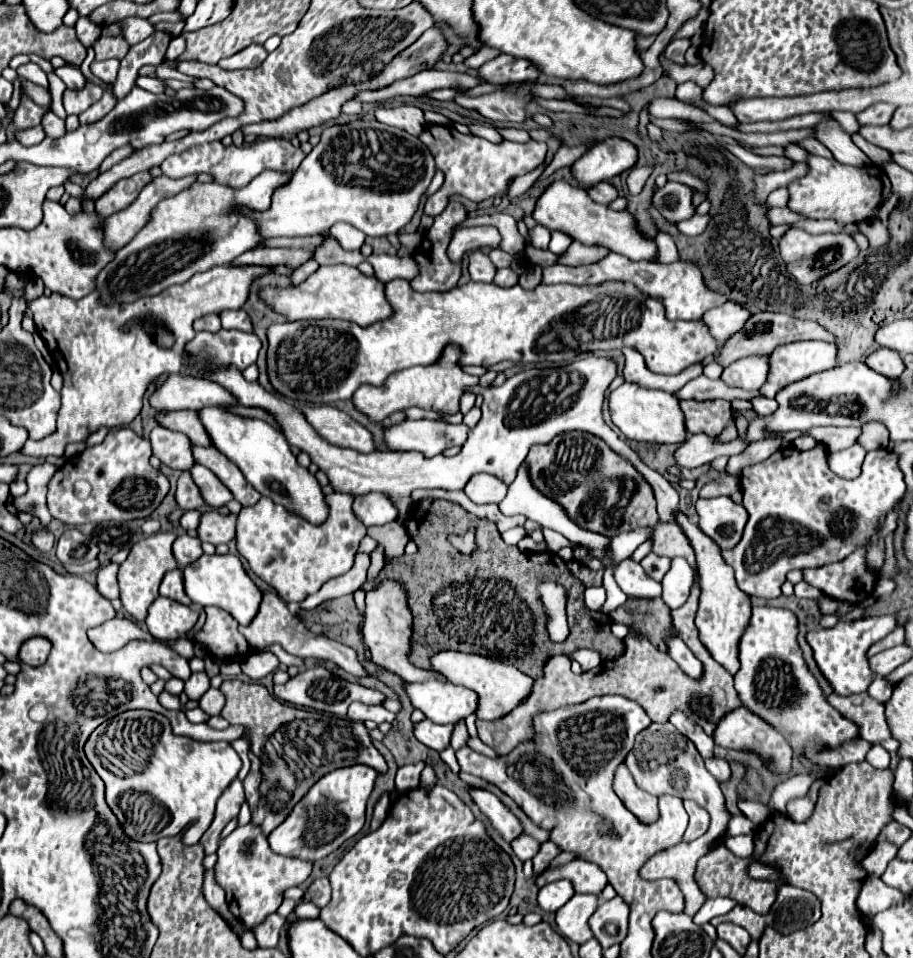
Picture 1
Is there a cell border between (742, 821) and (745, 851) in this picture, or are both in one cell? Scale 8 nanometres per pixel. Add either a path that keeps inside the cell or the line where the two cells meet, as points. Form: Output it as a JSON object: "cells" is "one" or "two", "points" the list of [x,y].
{"cells":"two","points":[[725,845],[725,843],[734,836],[754,836]]}

